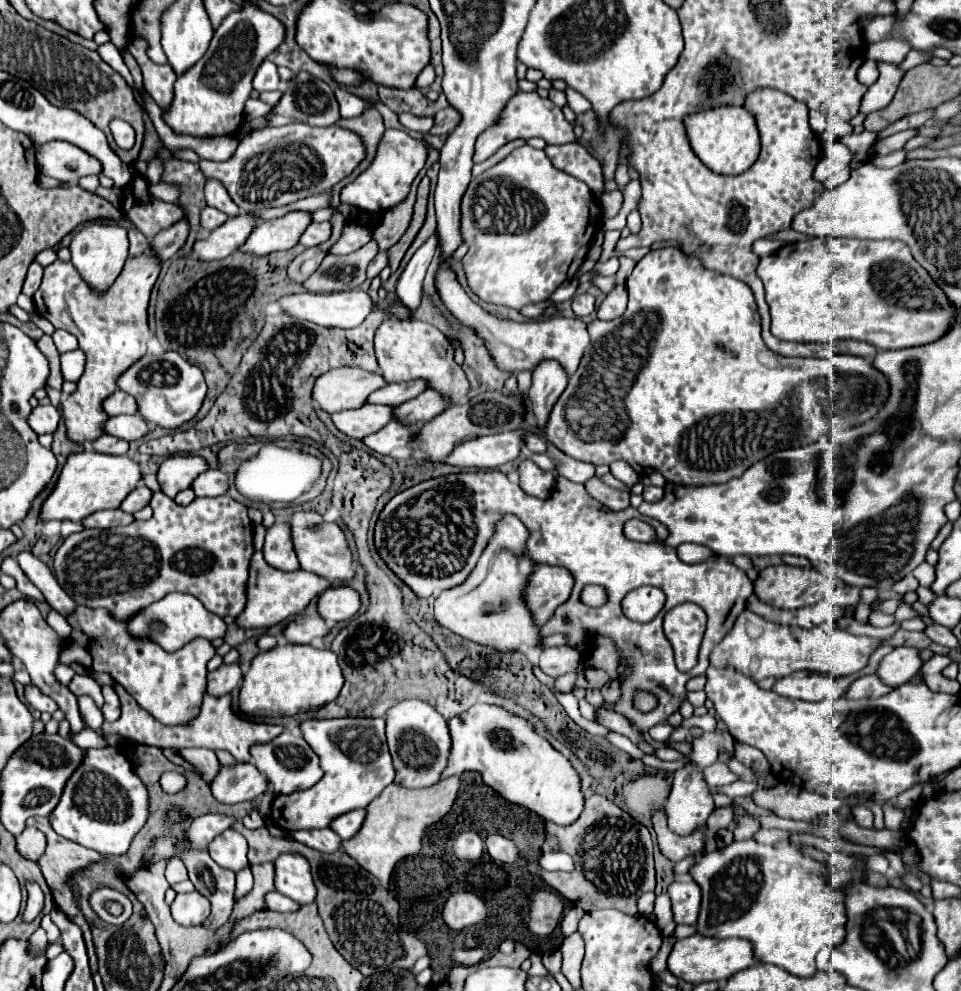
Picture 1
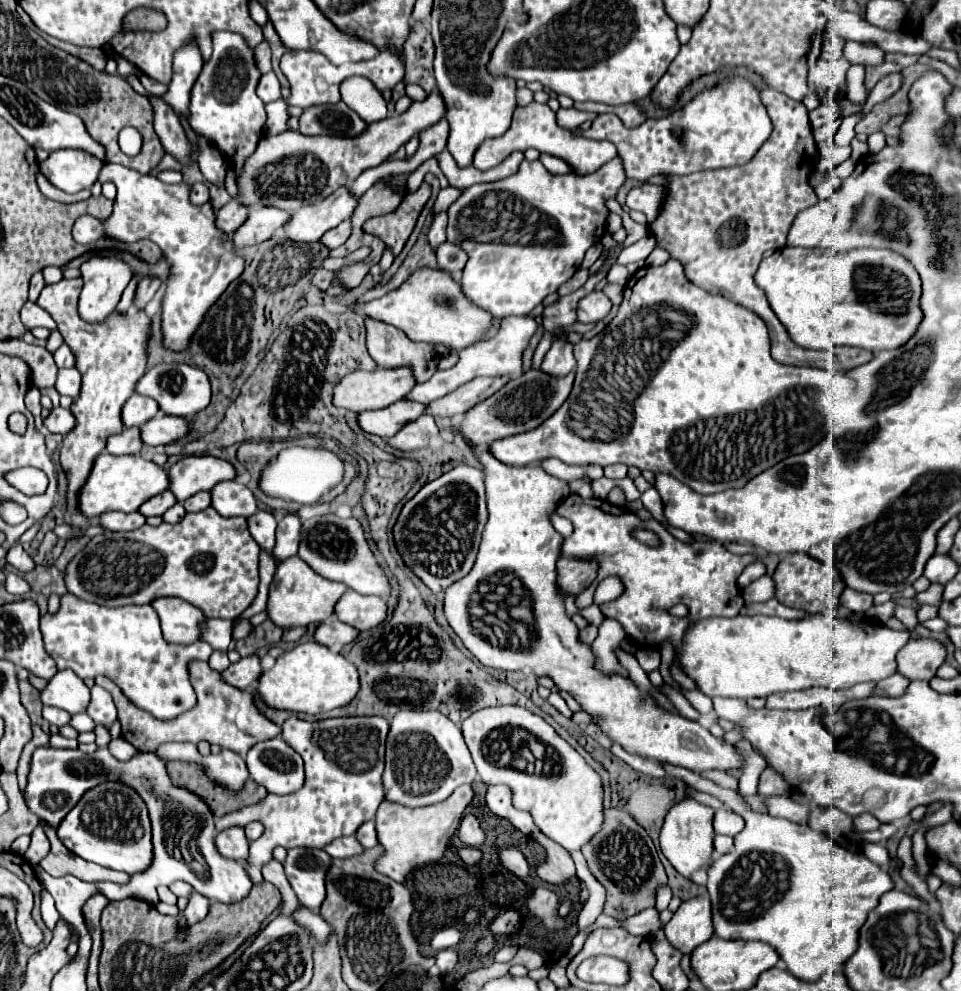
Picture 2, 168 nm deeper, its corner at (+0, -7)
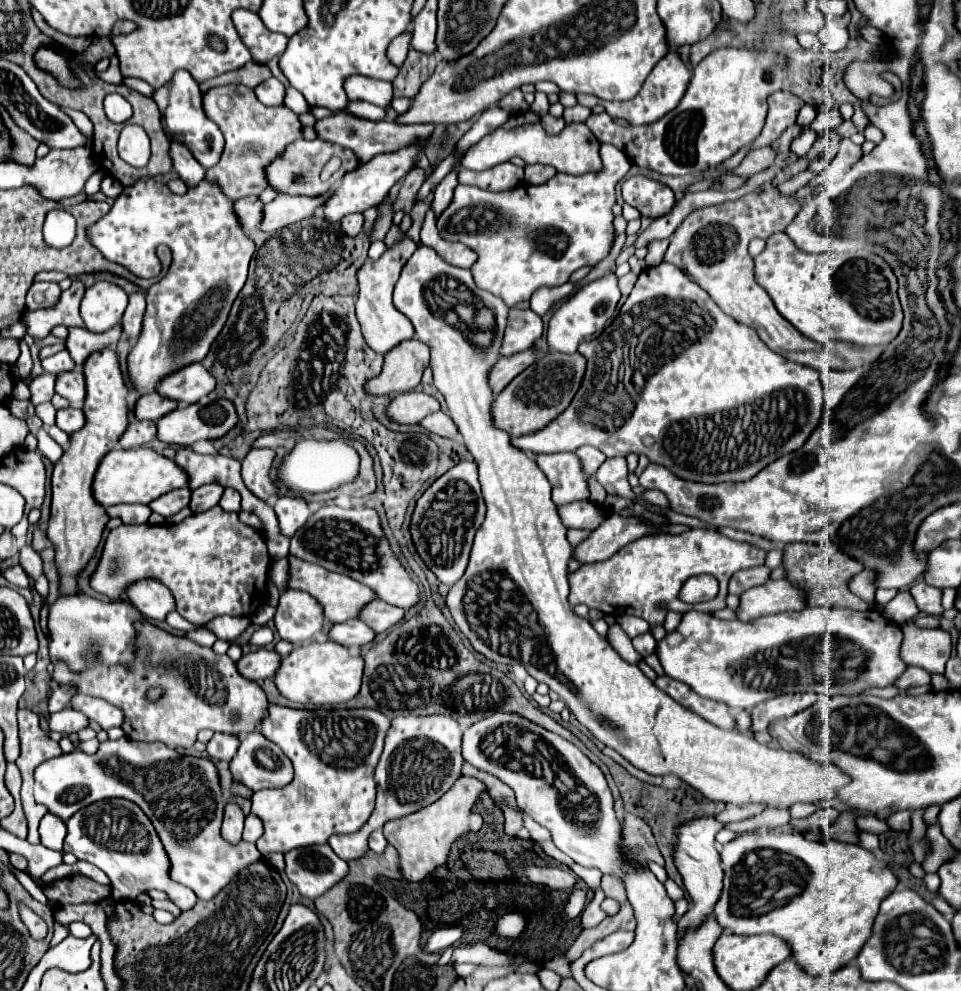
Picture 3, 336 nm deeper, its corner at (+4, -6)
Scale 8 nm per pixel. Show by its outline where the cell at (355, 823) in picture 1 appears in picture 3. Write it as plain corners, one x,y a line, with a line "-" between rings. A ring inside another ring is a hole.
380,829
370,835
370,849
372,849
374,853
382,853
382,851
386,849
386,845
388,845
388,841
384,839
384,835
382,835

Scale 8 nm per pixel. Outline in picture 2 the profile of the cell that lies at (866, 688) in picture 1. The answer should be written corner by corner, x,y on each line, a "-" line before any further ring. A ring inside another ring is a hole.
892,674
890,678
884,678
876,684
874,688
874,696
890,696
890,698
896,698
900,694
904,694
906,686
910,684
910,680
906,680
904,676
900,674

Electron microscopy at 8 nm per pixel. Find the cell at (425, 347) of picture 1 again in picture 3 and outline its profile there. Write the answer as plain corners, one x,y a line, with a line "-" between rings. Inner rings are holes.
404,235
398,243
394,243
390,249
386,249
378,261
368,259
356,273
358,285
360,285
360,295
356,301
356,315
362,325
364,339
378,353
388,353
394,345
398,345
406,339
412,339
412,335
414,335
414,327
408,321
408,317
404,317
404,313
400,313
392,305
392,289
398,281
398,275
400,275
404,263
410,259
410,255
416,251
416,247
418,245
408,235

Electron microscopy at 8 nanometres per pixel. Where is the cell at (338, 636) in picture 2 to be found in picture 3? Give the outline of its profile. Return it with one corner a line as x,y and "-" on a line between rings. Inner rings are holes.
352,619
352,621
344,621
338,623
330,629
330,637
332,641
348,647
348,649
360,649
362,645
368,645
374,641
376,633
360,619

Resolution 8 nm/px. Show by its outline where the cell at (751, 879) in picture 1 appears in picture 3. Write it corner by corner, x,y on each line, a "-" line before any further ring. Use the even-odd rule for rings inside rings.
764,829
742,833
736,841
722,847
722,863
724,891
714,907
716,921
736,935
772,933
782,937
790,943
794,961
808,969
810,975
834,973
844,965
856,965
860,949
872,935
880,901
884,901
884,897
888,897
898,885
898,877
874,853
858,845
820,839
818,833
772,835

